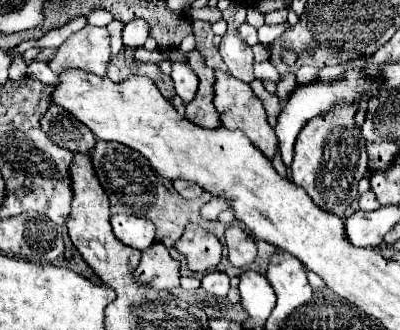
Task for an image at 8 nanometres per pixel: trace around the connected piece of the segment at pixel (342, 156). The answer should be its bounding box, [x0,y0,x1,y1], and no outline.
[291,103,367,217]

